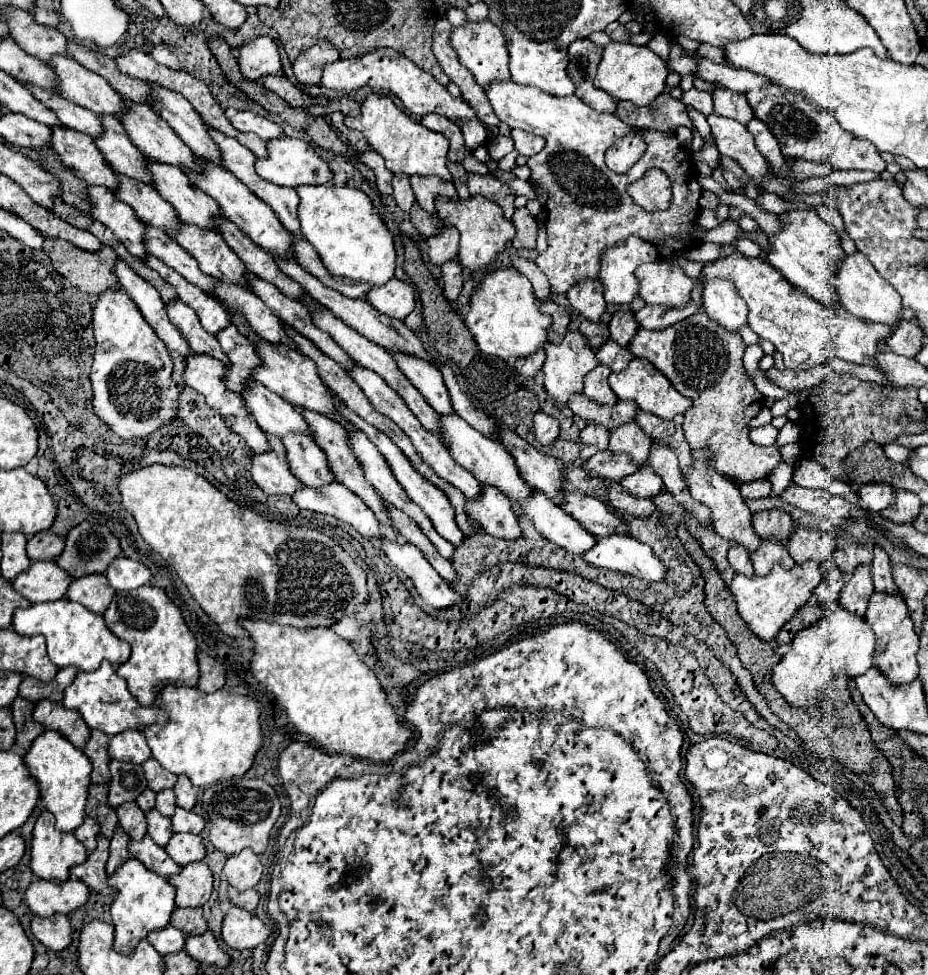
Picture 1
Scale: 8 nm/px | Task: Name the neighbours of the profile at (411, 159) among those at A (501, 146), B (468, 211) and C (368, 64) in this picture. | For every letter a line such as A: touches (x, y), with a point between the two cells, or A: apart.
A: apart
B: apart
C: touches (380, 92)

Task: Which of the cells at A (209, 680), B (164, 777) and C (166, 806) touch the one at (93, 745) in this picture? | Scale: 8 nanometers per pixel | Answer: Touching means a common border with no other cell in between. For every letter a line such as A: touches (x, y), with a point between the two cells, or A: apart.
A: apart
B: apart
C: apart

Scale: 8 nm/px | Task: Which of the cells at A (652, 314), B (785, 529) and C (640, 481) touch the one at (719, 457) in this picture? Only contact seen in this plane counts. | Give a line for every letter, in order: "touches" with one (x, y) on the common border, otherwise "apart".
A: touches (669, 325)
B: apart
C: apart

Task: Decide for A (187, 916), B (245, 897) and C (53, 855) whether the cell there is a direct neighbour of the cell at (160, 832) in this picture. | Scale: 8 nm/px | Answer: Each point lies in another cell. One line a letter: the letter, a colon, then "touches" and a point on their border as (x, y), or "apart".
A: apart
B: apart
C: apart

